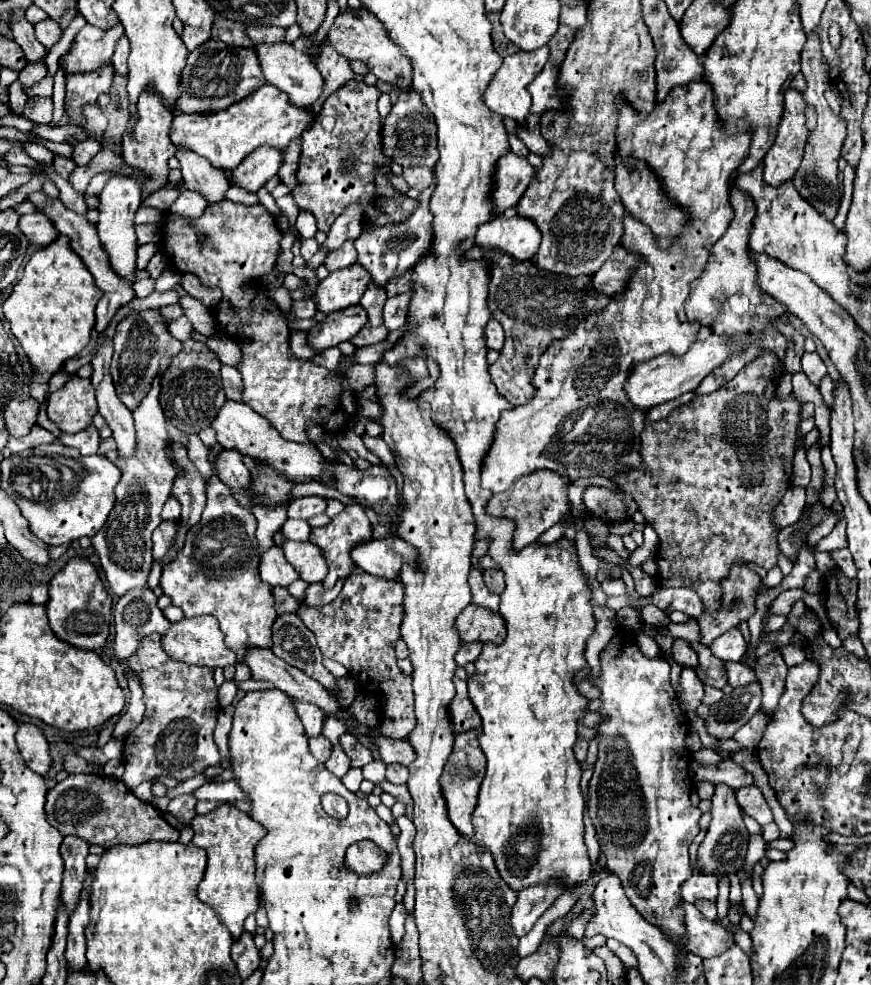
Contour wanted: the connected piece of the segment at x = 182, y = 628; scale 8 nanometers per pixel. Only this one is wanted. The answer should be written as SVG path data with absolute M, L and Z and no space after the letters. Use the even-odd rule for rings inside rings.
M200 616L200 618L182 618L180 622L174 622L168 632L162 636L162 648L172 656L174 660L196 664L196 666L208 666L208 668L224 668L230 664L236 664L236 654L224 644L224 634L220 632L214 616Z

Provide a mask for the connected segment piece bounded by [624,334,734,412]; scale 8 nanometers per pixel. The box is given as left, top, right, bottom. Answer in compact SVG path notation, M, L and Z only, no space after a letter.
M712 334L702 342L696 340L688 348L688 352L682 354L682 356L676 356L676 354L668 352L668 354L660 354L652 360L646 360L642 364L634 364L630 376L624 384L624 392L636 408L642 408L642 412L648 412L650 408L654 408L658 404L676 400L678 396L694 390L702 382L702 378L706 374L710 374L716 366L720 366L732 352L734 352L734 348L724 338Z

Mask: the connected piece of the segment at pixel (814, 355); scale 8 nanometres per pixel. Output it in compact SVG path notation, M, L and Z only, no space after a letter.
M804 352L802 356L802 370L808 374L810 382L818 386L820 378L826 374L826 366L822 362L822 358L818 356L818 352Z

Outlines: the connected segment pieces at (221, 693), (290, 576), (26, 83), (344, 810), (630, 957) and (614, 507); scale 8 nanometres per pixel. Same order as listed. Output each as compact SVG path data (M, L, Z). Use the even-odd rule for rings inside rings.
M226 680L226 682L220 686L220 690L218 690L218 702L220 702L220 706L224 708L224 706L232 704L232 700L236 698L236 692L238 692L238 686L236 686L234 682Z
M272 546L262 554L260 560L260 578L270 586L288 586L298 580L298 572L286 562L280 546Z
M44 61L28 63L19 73L18 79L22 88L31 87L47 75L47 67Z
M324 794L322 796L322 808L332 818L346 818L346 814L348 814L348 804L338 794Z
M607 938L608 948L616 954L627 968L638 968L638 961L632 950L613 938Z
M600 486L584 490L584 504L586 504L588 514L602 518L606 524L610 524L618 518L622 520L622 518L630 516L634 510L638 510L636 502L628 494L616 494L612 490L600 488Z

